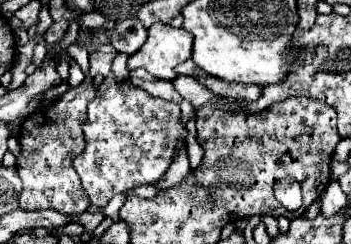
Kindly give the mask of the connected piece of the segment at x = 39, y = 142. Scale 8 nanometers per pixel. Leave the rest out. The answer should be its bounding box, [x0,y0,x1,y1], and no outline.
[16,75,96,215]

